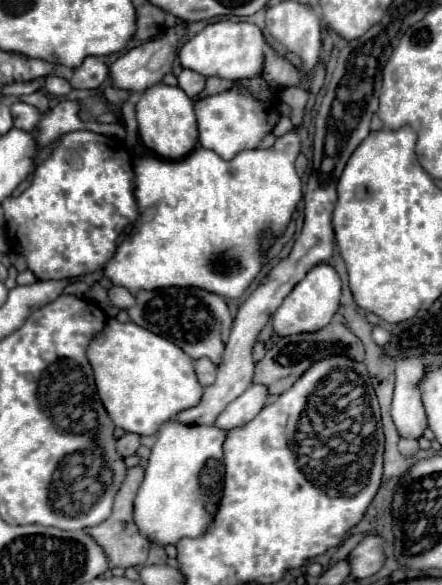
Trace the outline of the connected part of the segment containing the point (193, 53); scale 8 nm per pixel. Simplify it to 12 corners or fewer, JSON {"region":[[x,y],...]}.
{"region":[[217,21],[179,49],[185,69],[229,81],[259,77],[263,33]]}

